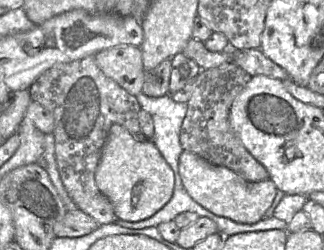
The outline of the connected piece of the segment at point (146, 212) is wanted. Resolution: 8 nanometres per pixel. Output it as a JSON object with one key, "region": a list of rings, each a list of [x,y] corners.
{"region":[[[119,124],[110,127],[95,172],[99,191],[110,201],[117,220],[138,222],[153,216],[171,199],[174,173],[151,140],[137,141]]]}

